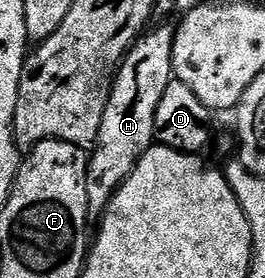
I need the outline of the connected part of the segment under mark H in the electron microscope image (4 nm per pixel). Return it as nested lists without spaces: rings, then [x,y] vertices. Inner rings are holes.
[[[158,26],[147,29],[138,41],[126,51],[114,85],[110,88],[108,108],[104,108],[104,121],[100,124],[100,136],[86,164],[86,187],[91,215],[101,216],[106,205],[128,180],[136,168],[140,156],[149,146],[155,145],[156,107],[164,97],[164,88],[174,78],[175,27]]]

